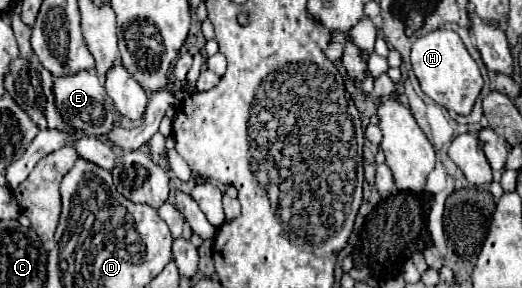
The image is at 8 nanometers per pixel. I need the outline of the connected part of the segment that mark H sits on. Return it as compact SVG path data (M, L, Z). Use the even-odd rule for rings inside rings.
M438 28L434 32L428 32L426 36L418 38L412 46L412 70L416 78L420 80L422 92L444 106L450 112L456 114L470 114L472 106L484 86L482 74L478 70L478 64L468 54L464 42L454 30Z

